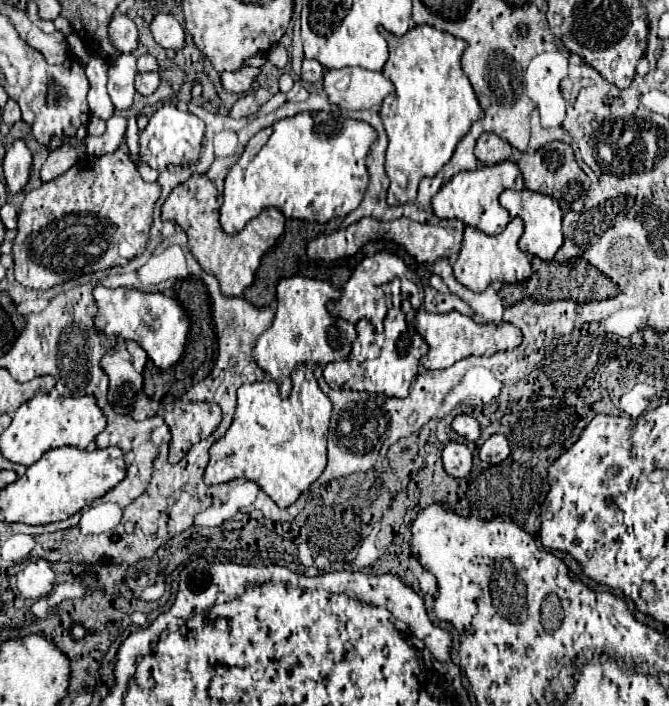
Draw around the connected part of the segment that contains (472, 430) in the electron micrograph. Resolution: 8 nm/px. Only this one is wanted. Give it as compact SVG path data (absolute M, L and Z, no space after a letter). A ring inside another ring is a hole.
M457 415L453 419L453 423L451 423L451 429L457 435L465 437L467 441L477 441L479 439L479 433L481 433L481 427L479 427L477 419L471 417L471 415Z

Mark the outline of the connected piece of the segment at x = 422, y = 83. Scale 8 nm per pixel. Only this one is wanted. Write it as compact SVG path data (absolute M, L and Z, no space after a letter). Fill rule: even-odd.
M417 25L401 37L383 31L383 27L379 33L389 43L389 61L383 67L383 75L395 85L395 93L383 99L379 111L389 137L385 173L391 181L387 205L393 207L415 201L419 181L423 177L435 177L441 171L473 121L483 117L483 109L461 69L461 55L467 49L463 39L431 25Z

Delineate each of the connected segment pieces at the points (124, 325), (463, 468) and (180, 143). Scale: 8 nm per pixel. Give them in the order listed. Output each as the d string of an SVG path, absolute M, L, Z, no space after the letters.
M101 285L95 287L93 295L99 307L95 315L95 329L99 333L119 335L125 341L135 341L145 349L155 367L161 371L179 361L188 341L190 324L187 312L183 311L183 307L175 299L163 293L143 293L123 287L107 289Z
M455 441L445 445L441 459L443 459L445 473L451 477L467 477L471 471L471 465L473 465L473 457L471 457L471 451L467 449L467 445L455 443Z
M163 105L153 117L149 117L149 125L139 133L141 161L159 171L163 171L167 165L193 165L201 155L203 133L205 123L197 115L181 111L175 105Z

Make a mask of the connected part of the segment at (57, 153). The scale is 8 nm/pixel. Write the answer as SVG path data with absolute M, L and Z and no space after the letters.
M61 145L59 149L49 153L51 157L45 161L43 169L41 169L41 179L43 181L51 181L59 175L63 175L65 171L69 171L83 155L85 155L85 147L83 145Z

